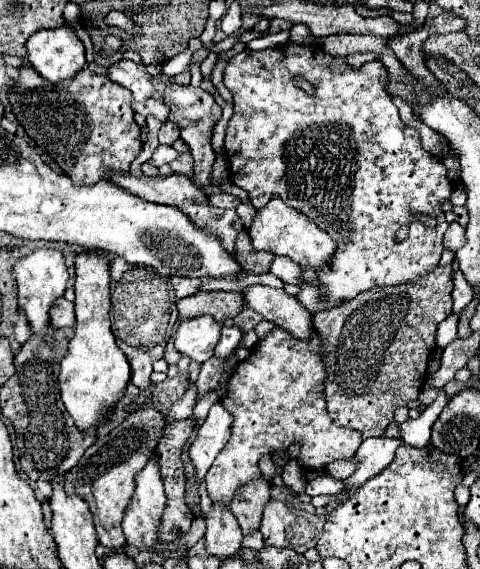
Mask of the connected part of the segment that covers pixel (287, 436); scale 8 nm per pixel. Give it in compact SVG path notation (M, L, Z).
M273 328L265 340L251 348L251 356L235 366L229 380L229 394L223 400L233 414L231 438L205 474L207 492L213 502L229 506L235 490L259 476L259 458L293 442L301 444L299 464L305 470L323 470L329 460L355 456L361 434L351 428L339 428L329 420L323 396L325 368L319 356L319 336L309 342L293 340L281 328Z

